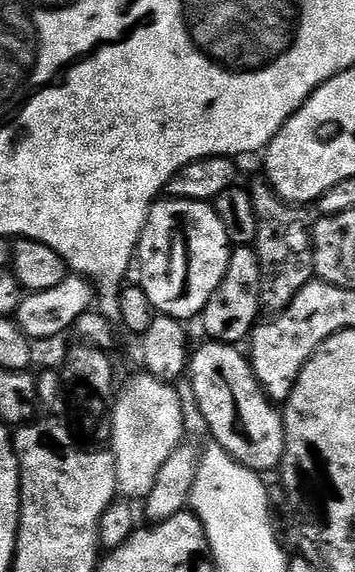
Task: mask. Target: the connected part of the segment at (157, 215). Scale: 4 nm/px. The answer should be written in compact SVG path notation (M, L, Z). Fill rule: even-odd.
M162 197L151 206L136 252L137 282L148 293L155 312L173 319L197 320L208 297L220 289L232 244L210 203Z

